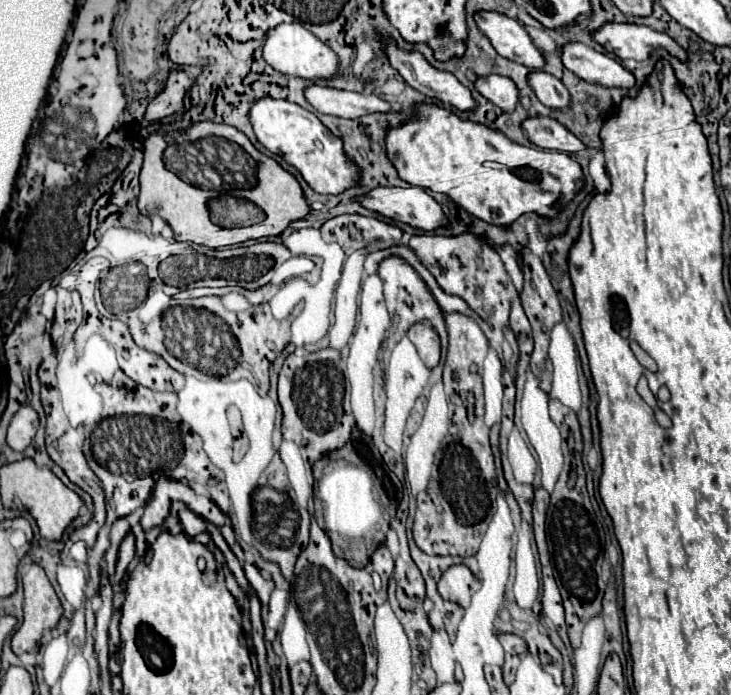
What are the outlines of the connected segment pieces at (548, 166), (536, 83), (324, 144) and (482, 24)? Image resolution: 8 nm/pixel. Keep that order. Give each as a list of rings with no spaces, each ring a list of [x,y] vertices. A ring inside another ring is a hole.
[[[431,103],[417,105],[417,121],[407,121],[399,129],[387,131],[387,155],[391,163],[395,165],[399,177],[411,185],[439,191],[449,195],[459,207],[463,207],[473,217],[487,221],[491,225],[511,225],[515,219],[519,219],[525,213],[537,213],[539,217],[553,219],[557,217],[559,209],[567,205],[585,185],[585,177],[581,171],[581,165],[573,161],[567,153],[559,151],[539,151],[531,147],[523,147],[519,143],[509,141],[503,133],[497,133],[481,123],[463,121],[457,115],[453,115],[447,109],[441,109]],[[495,161],[501,165],[511,165],[503,169],[491,169],[483,163]]]
[[[533,71],[529,75],[529,85],[535,91],[537,99],[551,107],[551,109],[567,109],[571,103],[571,95],[565,89],[565,85],[561,81],[557,81],[557,77],[545,73],[545,71]]]
[[[259,99],[251,109],[251,123],[255,135],[261,145],[265,145],[271,153],[281,155],[289,165],[293,165],[307,185],[315,193],[325,195],[339,195],[351,187],[357,187],[361,181],[361,169],[355,161],[351,161],[343,149],[343,141],[333,135],[317,117],[315,113],[289,103],[285,99]]]
[[[475,13],[475,21],[501,57],[529,69],[541,69],[545,65],[543,53],[533,45],[529,33],[519,21],[501,13]]]

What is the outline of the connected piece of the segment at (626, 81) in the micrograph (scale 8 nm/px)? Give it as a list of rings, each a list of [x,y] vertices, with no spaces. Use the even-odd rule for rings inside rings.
[[[573,43],[565,45],[561,53],[563,65],[585,79],[587,83],[597,83],[603,87],[621,87],[621,89],[631,89],[635,85],[635,75],[627,71],[619,61],[597,53],[595,49]]]

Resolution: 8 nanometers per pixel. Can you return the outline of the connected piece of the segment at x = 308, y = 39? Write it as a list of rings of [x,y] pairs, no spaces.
[[[281,23],[267,33],[267,41],[263,47],[263,59],[277,71],[293,77],[301,77],[307,81],[313,79],[333,79],[337,75],[339,59],[331,47],[321,43],[311,31],[307,31],[301,23]]]

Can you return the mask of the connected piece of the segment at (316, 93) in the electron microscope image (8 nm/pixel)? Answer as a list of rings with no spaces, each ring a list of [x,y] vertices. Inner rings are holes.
[[[311,85],[305,91],[305,97],[319,113],[335,115],[335,117],[357,119],[357,117],[371,115],[371,113],[391,113],[393,111],[393,107],[385,99],[377,97],[375,93],[351,93],[351,91]]]

